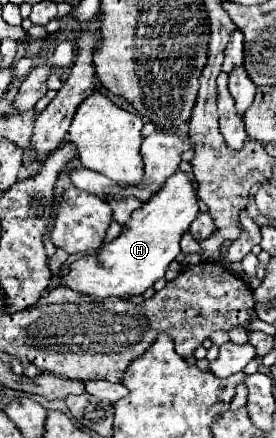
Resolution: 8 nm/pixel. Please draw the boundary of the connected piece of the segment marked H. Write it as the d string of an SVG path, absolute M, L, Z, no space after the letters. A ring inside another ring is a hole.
M176 172L166 180L166 184L156 192L142 208L132 212L130 220L124 224L122 234L110 240L94 256L84 254L72 262L70 272L64 276L62 286L72 288L92 300L104 300L110 296L130 300L132 296L142 296L148 288L162 278L170 262L180 254L180 238L190 228L192 220L198 216L198 198L184 172Z

